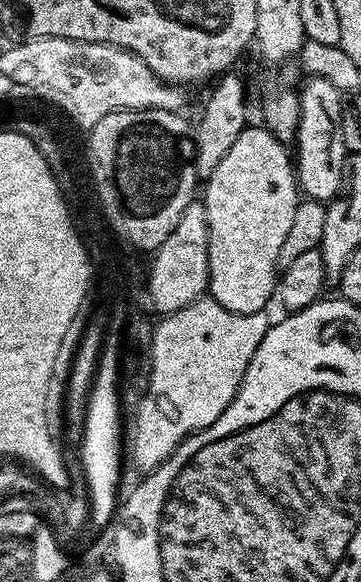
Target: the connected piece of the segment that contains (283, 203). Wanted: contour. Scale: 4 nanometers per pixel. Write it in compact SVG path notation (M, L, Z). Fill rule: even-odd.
M258 124L247 125L236 136L236 144L228 148L228 156L216 164L216 168L205 179L206 215L208 216L208 268L210 269L209 297L215 298L228 312L237 314L261 314L267 309L266 301L276 294L280 267L280 248L292 224L292 216L300 201L300 187L296 177L296 166L284 143L273 132Z

